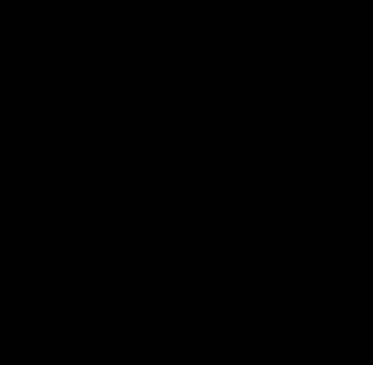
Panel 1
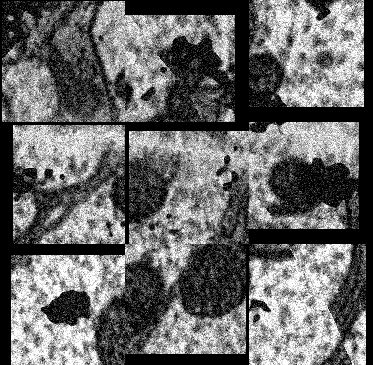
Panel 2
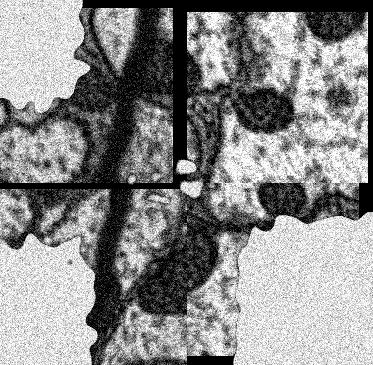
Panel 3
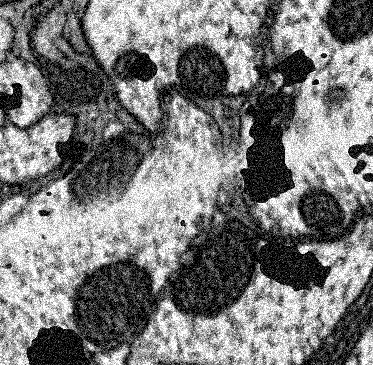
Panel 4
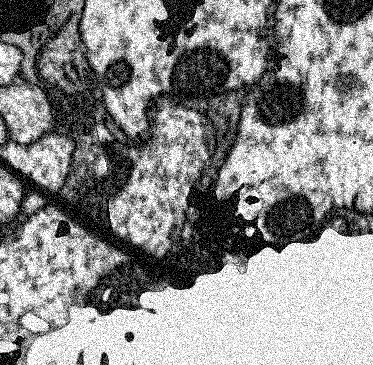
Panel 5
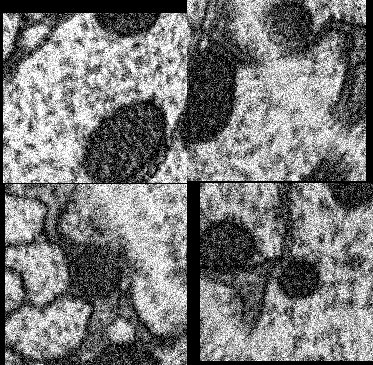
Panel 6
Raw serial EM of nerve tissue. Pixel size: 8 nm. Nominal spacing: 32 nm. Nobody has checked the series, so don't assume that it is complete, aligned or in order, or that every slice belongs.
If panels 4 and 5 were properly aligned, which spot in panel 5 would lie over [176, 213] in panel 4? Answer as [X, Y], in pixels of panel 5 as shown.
[152, 224]

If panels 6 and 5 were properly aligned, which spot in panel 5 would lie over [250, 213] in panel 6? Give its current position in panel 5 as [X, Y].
[230, 36]

